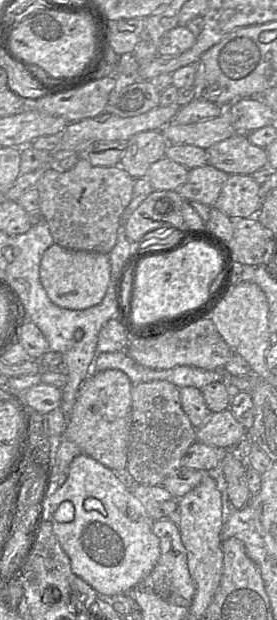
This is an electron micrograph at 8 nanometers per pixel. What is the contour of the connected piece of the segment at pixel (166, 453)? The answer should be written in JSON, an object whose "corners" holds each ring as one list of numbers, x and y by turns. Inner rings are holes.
{"corners":[[155,380,132,385,131,431,127,470,137,483,146,486,162,485,164,480,182,467,181,459,196,442,196,429,184,412,180,388]]}

